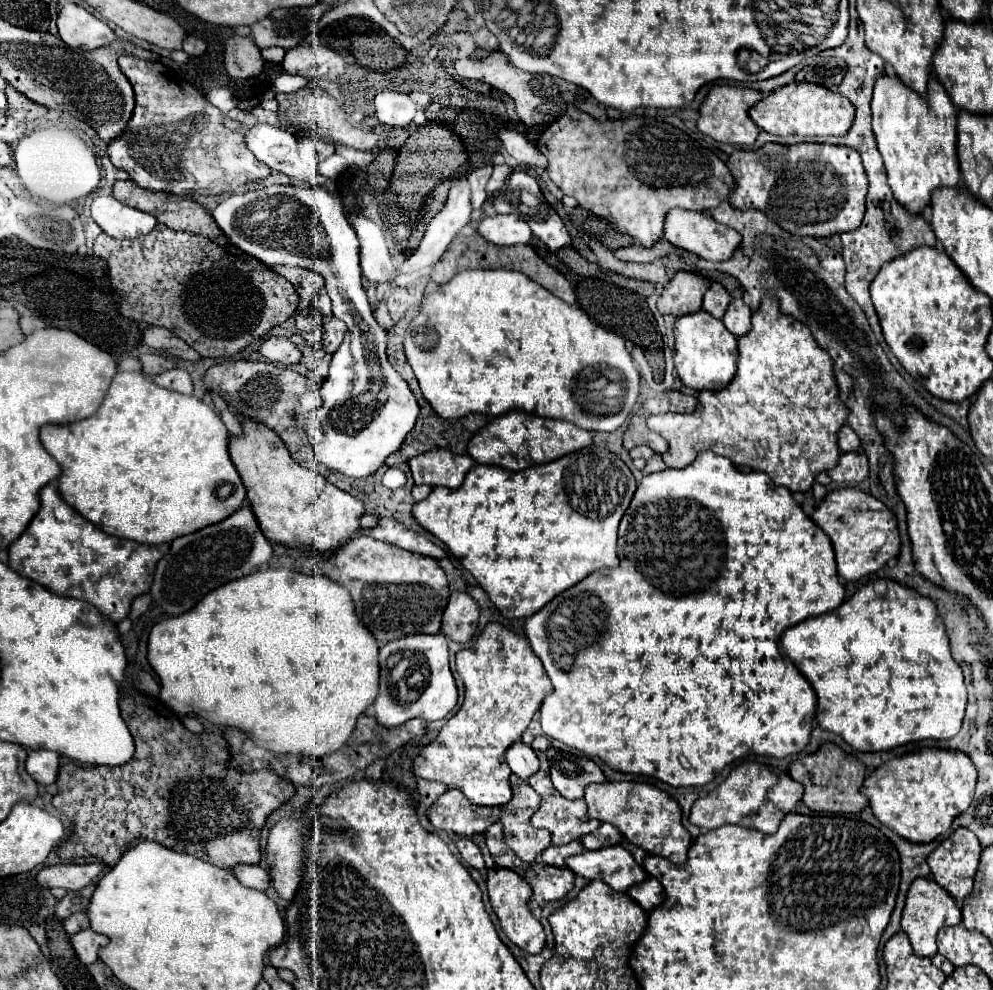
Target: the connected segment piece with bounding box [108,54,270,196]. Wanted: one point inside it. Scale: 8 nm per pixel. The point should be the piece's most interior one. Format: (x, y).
(176, 141)

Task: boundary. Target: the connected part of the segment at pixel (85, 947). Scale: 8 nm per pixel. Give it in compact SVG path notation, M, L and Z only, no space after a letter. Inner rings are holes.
M92 928L80 930L70 940L72 940L72 946L74 946L74 950L76 950L76 954L78 954L78 958L80 958L82 964L94 964L98 960L100 948L108 944L108 938L100 936Z

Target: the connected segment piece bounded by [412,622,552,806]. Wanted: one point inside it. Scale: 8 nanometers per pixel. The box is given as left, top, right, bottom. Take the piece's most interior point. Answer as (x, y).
(505, 683)

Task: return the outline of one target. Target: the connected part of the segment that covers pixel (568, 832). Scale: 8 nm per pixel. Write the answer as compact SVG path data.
M542 762L540 770L528 778L528 784L542 796L540 808L532 816L532 826L546 828L552 832L552 844L562 846L572 840L580 840L580 824L586 816L584 800L566 800L560 796L550 782L548 764Z

